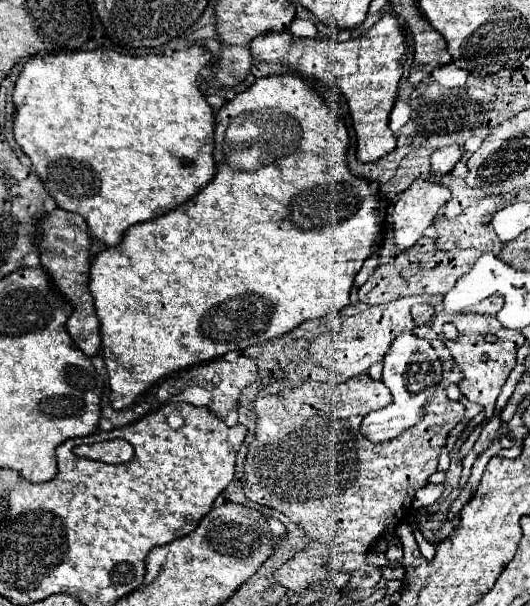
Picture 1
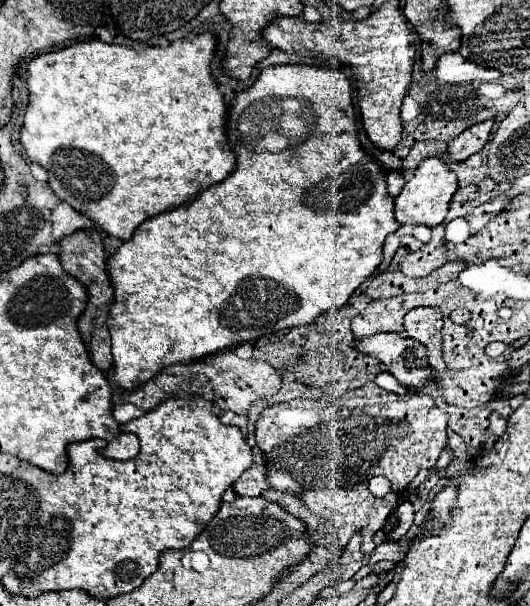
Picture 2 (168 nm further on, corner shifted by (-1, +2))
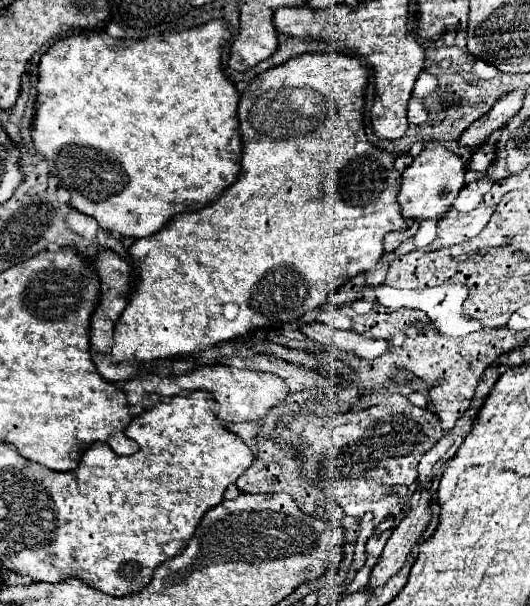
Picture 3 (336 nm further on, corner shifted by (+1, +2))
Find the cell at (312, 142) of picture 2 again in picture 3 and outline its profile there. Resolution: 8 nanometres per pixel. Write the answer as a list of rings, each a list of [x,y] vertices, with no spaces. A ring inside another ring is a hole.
[[[304,53],[300,57],[288,59],[288,63],[282,63],[280,67],[268,69],[266,73],[252,79],[248,89],[242,95],[240,107],[238,107],[238,119],[242,129],[242,171],[238,181],[224,191],[224,195],[214,201],[212,205],[194,211],[176,215],[162,231],[136,239],[130,247],[130,257],[140,261],[138,271],[138,287],[132,289],[128,307],[124,309],[122,317],[118,319],[114,327],[114,347],[110,355],[114,363],[120,361],[138,361],[138,363],[152,363],[154,359],[170,359],[178,355],[194,355],[204,351],[206,347],[214,347],[222,341],[232,341],[240,335],[258,331],[258,329],[270,329],[282,323],[298,321],[306,311],[320,309],[332,291],[342,287],[348,279],[352,279],[358,273],[370,271],[378,259],[384,253],[384,235],[390,231],[404,231],[408,229],[400,203],[396,201],[396,195],[400,191],[400,173],[394,167],[394,155],[386,149],[374,147],[364,131],[364,95],[368,87],[368,69],[366,65],[352,55],[344,53]]]

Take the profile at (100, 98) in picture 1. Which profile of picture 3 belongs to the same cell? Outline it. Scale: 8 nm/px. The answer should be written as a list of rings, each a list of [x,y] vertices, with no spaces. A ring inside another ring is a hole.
[[[208,21],[198,27],[180,31],[180,33],[168,33],[166,39],[162,35],[150,35],[146,39],[140,39],[136,43],[130,43],[122,47],[122,39],[114,39],[106,35],[104,31],[92,33],[92,35],[72,35],[66,39],[56,41],[40,59],[40,79],[38,79],[38,107],[32,127],[32,141],[38,153],[44,155],[44,159],[50,165],[50,175],[58,177],[60,187],[68,189],[72,193],[70,205],[84,215],[90,215],[98,221],[98,225],[110,233],[118,233],[124,237],[148,237],[152,233],[158,233],[164,229],[172,217],[178,213],[198,211],[214,203],[240,175],[240,157],[242,157],[242,141],[240,141],[240,123],[238,123],[238,101],[240,91],[234,87],[234,83],[222,73],[220,57],[222,47],[228,41],[230,33],[224,27],[224,21]]]

